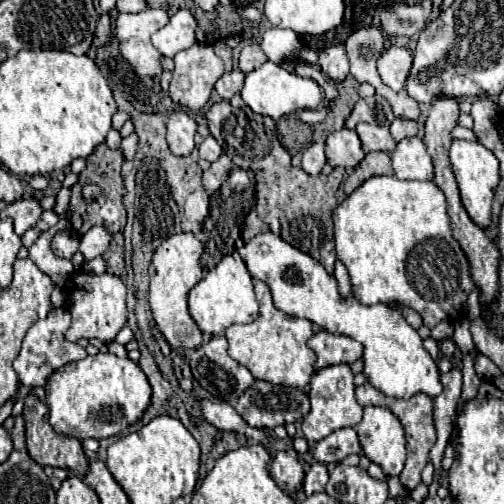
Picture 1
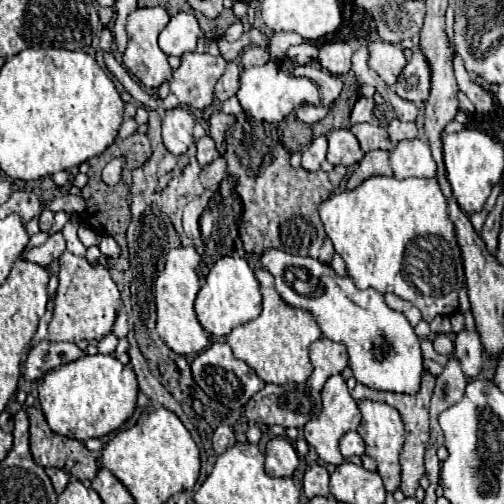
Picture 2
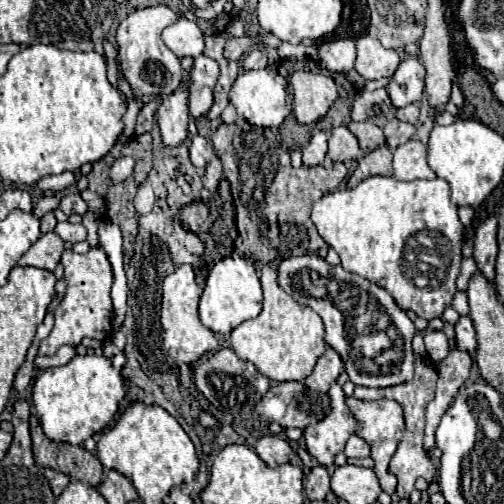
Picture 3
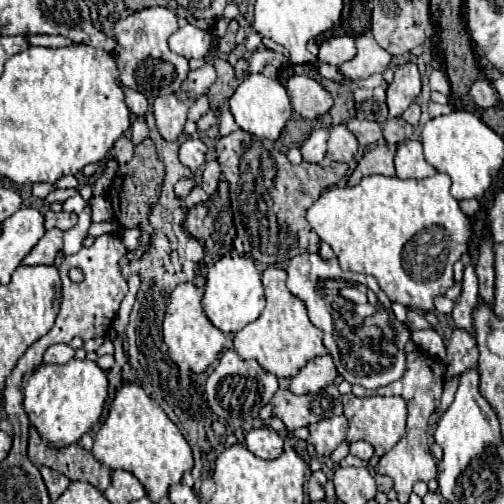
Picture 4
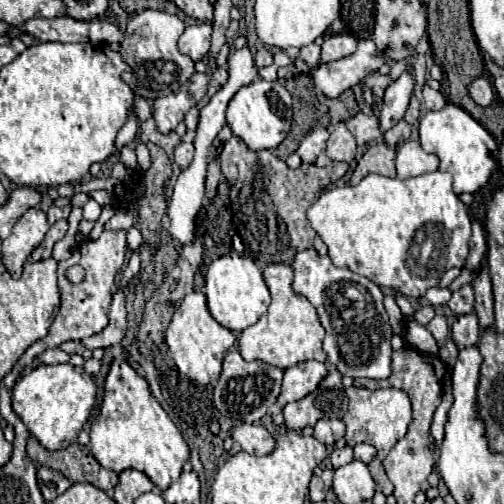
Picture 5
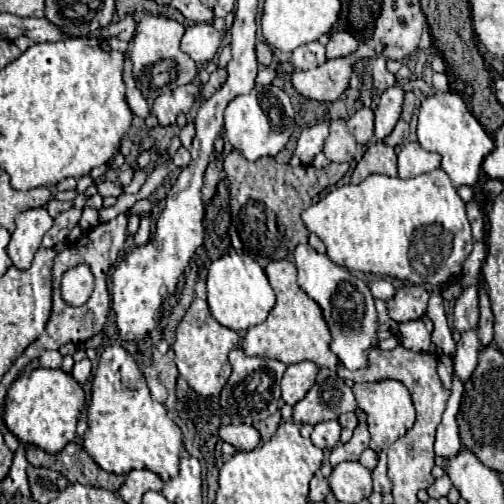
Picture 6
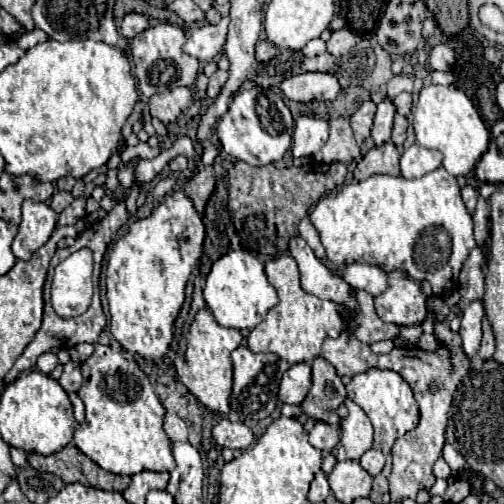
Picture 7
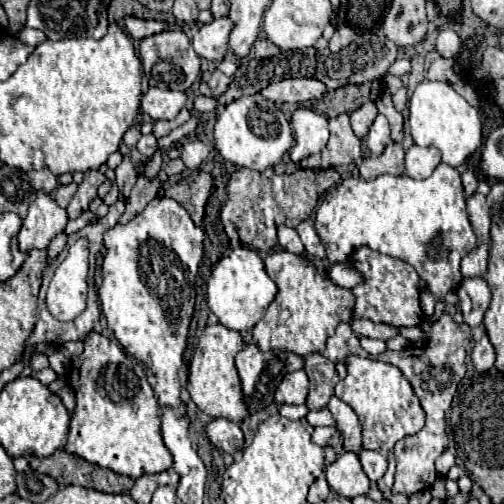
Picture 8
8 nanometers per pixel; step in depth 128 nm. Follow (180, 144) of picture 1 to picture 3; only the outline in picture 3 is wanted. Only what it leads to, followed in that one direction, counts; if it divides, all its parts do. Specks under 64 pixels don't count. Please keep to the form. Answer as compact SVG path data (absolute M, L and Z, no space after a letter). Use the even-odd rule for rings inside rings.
M184 84L180 90L162 98L158 106L156 120L166 146L178 146L188 136L188 86Z

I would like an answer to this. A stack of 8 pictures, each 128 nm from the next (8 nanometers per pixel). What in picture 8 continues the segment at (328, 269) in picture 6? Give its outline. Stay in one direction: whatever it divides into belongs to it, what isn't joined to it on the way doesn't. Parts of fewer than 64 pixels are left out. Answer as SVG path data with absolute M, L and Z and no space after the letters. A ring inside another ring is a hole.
M280 226L280 228L278 228L278 244L280 244L284 250L288 250L288 252L304 254L304 244L300 242L300 236L296 234L294 228Z

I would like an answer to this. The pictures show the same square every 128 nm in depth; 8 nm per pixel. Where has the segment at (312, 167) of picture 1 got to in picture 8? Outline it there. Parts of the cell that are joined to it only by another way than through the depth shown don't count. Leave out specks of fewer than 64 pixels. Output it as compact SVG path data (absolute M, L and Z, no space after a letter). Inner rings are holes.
M298 108L290 118L294 146L290 148L292 162L300 162L310 154L318 154L328 142L328 120L310 108Z

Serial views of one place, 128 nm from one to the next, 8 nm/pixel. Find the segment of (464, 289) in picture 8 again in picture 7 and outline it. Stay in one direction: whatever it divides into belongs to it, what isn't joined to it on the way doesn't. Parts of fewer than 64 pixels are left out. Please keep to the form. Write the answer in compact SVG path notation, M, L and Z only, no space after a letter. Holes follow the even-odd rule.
M472 300L464 312L462 312L462 348L472 358L476 354L476 348L480 346L482 340L482 316L484 316L484 304L482 300Z

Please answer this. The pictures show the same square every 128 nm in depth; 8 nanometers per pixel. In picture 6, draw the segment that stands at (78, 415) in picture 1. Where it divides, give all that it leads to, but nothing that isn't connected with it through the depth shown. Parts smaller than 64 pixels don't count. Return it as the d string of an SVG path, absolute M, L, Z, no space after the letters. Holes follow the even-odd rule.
M36 368L22 374L8 390L4 400L4 424L22 442L48 454L60 452L76 438L76 420L84 406L82 386L66 372Z

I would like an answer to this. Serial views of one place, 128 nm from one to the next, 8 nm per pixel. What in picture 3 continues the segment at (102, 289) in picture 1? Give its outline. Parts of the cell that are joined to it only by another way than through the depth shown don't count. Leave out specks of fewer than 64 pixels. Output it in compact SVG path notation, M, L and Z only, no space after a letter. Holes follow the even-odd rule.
M102 246L90 248L86 254L76 252L64 252L62 254L62 266L64 276L68 282L66 296L54 310L54 328L52 332L40 342L38 356L54 354L62 344L78 346L82 338L94 338L94 340L106 340L112 332L112 300L110 300L110 288L114 282L112 264L104 252Z

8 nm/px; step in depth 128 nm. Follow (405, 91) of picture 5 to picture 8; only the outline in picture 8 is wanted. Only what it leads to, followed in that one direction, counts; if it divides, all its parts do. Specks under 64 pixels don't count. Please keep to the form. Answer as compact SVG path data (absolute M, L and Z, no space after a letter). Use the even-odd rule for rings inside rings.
M378 114L376 120L374 120L374 124L370 126L368 136L366 136L366 146L368 146L368 150L370 150L372 156L380 156L384 152L384 148L386 148L388 142L390 142L388 120L382 114Z

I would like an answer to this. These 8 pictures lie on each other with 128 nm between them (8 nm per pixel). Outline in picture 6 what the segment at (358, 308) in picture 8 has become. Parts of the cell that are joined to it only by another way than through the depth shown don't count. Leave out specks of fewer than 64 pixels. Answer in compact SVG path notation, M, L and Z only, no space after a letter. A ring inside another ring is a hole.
M404 284L400 288L396 288L396 294L392 300L386 302L388 308L388 316L394 322L410 322L410 320L418 320L426 314L426 306L428 306L428 292L422 286L416 284Z

